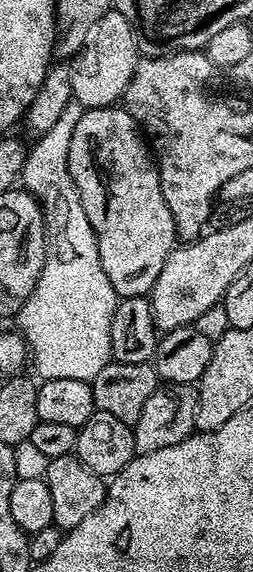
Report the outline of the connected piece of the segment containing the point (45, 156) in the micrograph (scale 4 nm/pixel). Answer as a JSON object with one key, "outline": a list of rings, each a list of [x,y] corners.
{"outline":[[[71,99],[59,115],[58,122],[36,140],[36,145],[32,144],[27,149],[24,168],[19,177],[23,191],[30,193],[44,211],[44,229],[48,239],[42,274],[30,298],[26,298],[18,313],[18,331],[30,345],[30,360],[33,365],[36,363],[35,375],[44,380],[78,378],[91,382],[98,370],[102,370],[112,360],[110,322],[114,318],[118,297],[114,286],[110,286],[110,278],[106,278],[106,270],[102,270],[102,258],[98,258],[98,238],[90,226],[90,218],[86,218],[86,210],[82,210],[80,195],[68,165],[70,138],[74,134],[74,126],[78,126],[78,118],[82,118],[85,111],[78,101]]]}

